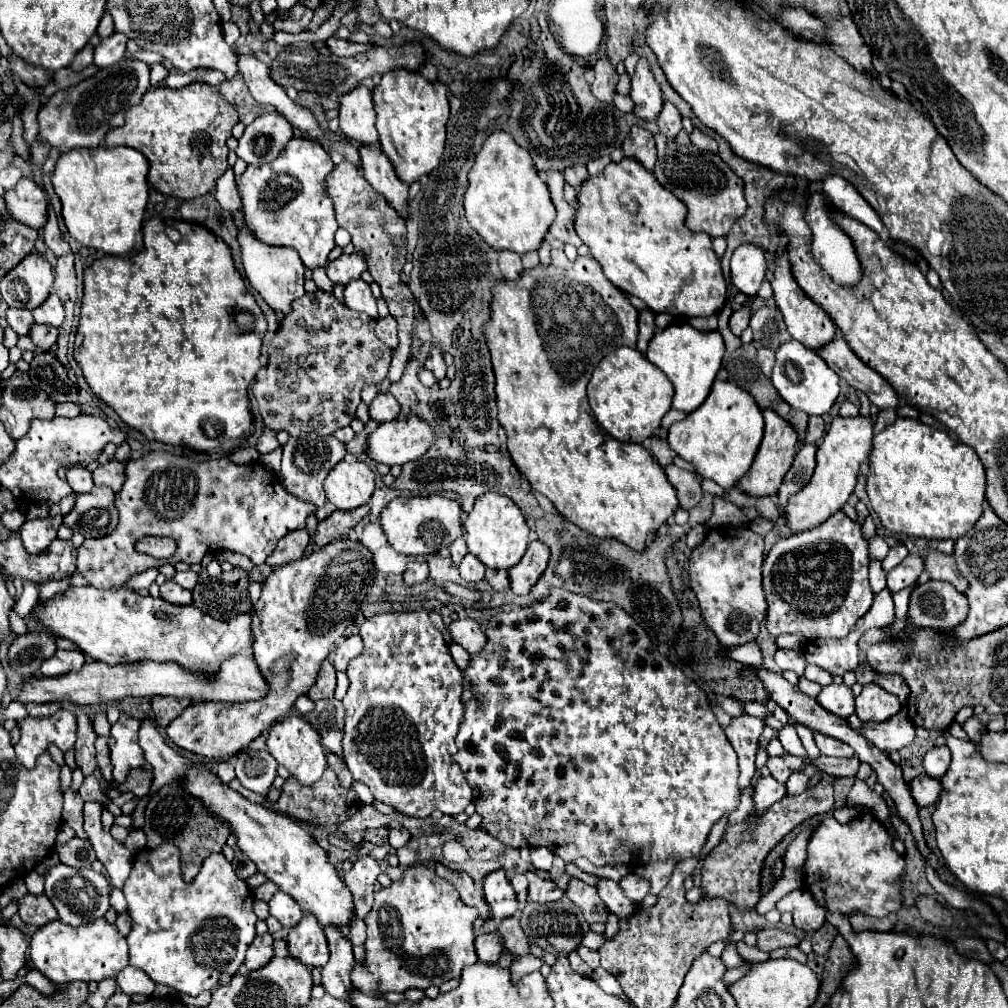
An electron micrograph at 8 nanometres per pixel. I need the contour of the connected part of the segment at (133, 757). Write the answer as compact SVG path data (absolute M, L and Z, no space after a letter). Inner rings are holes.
M121 714L117 724L111 728L111 740L109 740L109 750L111 750L111 762L113 762L113 778L117 784L125 782L125 776L131 768L143 766L143 750L137 744L137 730L139 730L139 720L129 718Z

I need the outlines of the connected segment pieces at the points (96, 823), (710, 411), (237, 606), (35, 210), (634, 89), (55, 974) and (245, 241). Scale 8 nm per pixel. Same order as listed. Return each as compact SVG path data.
M87 802L83 810L83 818L85 818L83 828L89 834L97 860L105 866L111 884L115 888L123 888L133 866L133 854L121 842L117 842L109 832L103 832L101 812L103 808L99 802Z
M715 380L707 400L687 414L685 420L679 420L669 428L667 442L681 458L691 462L703 478L711 478L729 490L749 470L761 436L763 416L755 400L751 400L741 388L735 388L735 384Z
M241 568L223 572L219 578L201 574L199 584L193 590L193 606L213 616L215 620L231 620L239 612L251 612L249 600L249 576Z
M21 178L3 198L9 214L21 224L41 230L47 222L47 196L33 180Z
M639 60L635 76L631 80L631 100L635 102L633 114L637 118L641 118L643 122L657 120L657 116L661 112L663 98L661 98L659 84L651 76L651 72L649 72L647 64L643 64L643 60Z
M105 918L81 926L67 926L61 920L53 920L33 934L29 948L33 966L55 984L69 984L73 980L101 982L105 978L115 978L129 964L125 936Z
M245 220L241 222L241 226L237 226L237 234L239 234L239 246L241 246L241 260L243 260L243 268L247 274L247 280L251 282L251 286L263 296L263 300L275 308L281 310L283 314L291 312L291 302L299 296L303 296L303 272L305 266L301 262L299 252L295 252L295 248L285 248L285 246L271 246L265 244L261 240L255 238L255 234L251 234L251 228L245 224Z

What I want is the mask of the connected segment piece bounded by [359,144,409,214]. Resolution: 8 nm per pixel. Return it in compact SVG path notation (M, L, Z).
M369 144L359 146L359 156L361 156L363 178L377 192L381 192L399 214L403 214L403 206L407 202L409 186L405 186L397 178L393 164L387 160L387 156L381 150L377 150L375 146L369 146Z

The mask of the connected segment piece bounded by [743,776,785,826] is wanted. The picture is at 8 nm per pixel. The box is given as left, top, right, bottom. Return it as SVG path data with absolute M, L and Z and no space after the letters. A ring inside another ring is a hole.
M761 776L753 786L753 812L743 820L747 826L759 826L761 816L771 808L773 802L779 802L785 796L785 784L779 784L773 776Z

